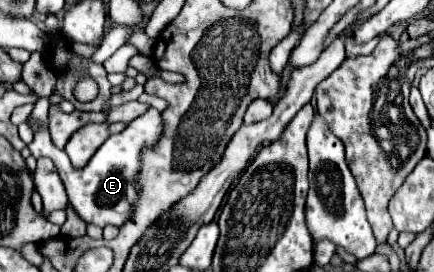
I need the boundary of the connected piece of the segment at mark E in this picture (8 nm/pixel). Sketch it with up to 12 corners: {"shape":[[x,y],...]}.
{"shape":[[148,108],[76,170],[48,130],[28,144],[48,156],[84,222],[120,226],[138,156],[162,134]]}

